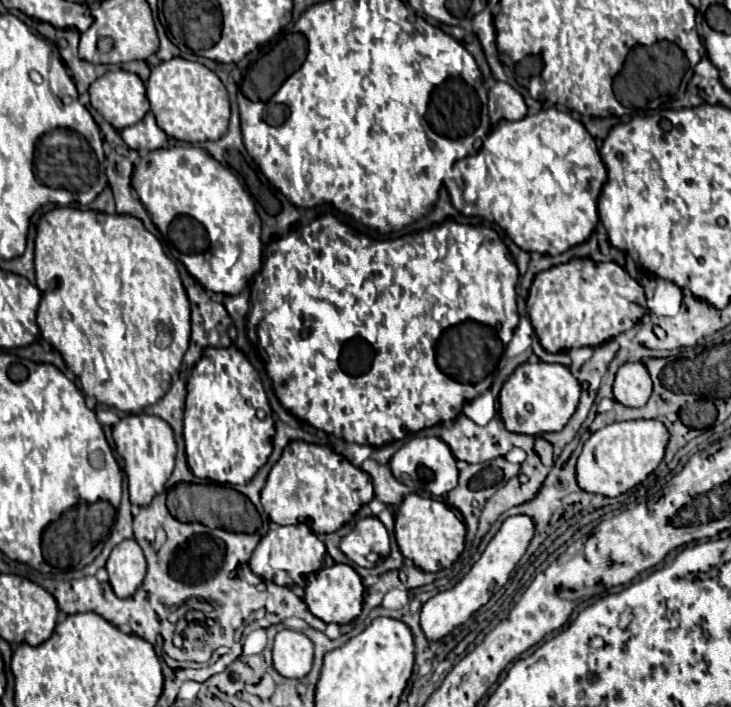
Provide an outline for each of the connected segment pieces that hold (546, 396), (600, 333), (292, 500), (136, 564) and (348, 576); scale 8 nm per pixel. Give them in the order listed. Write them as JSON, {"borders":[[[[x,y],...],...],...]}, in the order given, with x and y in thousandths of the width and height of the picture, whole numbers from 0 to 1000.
{"borders":[[[[732,501],[696,532],[683,557],[683,583],[691,605],[707,614],[737,617],[765,611],[784,588],[792,571],[795,546],[778,521],[740,511]]],[[[784,365],[776,373],[756,376],[732,390],[724,419],[721,419],[721,444],[724,444],[724,453],[729,458],[729,467],[740,484],[740,489],[751,498],[773,498],[778,492],[819,489],[819,487],[847,475],[850,470],[863,467],[884,443],[884,424],[881,410],[874,399],[863,393],[855,379],[847,373],[841,371],[814,373],[804,365]]],[[[415,622],[395,625],[384,651],[373,656],[365,685],[357,696],[357,713],[365,730],[379,741],[420,741],[431,755],[453,755],[464,750],[497,713],[510,707],[510,685],[505,670],[486,662],[472,645],[447,631]]],[[[179,761],[155,775],[144,803],[149,809],[149,826],[155,837],[163,846],[176,846],[193,829],[201,809],[201,795],[193,772]]],[[[456,798],[453,803],[442,803],[434,809],[434,815],[425,815],[417,829],[417,851],[423,863],[442,880],[458,880],[458,883],[475,883],[483,874],[494,868],[497,854],[497,823],[494,815],[475,798]]]]}

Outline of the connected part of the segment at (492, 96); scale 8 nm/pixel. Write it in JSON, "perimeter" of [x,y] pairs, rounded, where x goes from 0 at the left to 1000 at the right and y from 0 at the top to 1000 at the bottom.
{"perimeter":[[[680,115],[668,130],[668,157],[672,175],[677,178],[687,168],[713,170],[721,161],[721,150],[707,127],[694,116]]]}

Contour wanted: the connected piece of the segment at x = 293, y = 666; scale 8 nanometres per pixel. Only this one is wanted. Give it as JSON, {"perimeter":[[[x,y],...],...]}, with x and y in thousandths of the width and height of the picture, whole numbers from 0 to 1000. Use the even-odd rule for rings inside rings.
{"perimeter":[[[384,891],[373,908],[373,945],[390,959],[415,959],[428,942],[428,908],[401,891]]]}

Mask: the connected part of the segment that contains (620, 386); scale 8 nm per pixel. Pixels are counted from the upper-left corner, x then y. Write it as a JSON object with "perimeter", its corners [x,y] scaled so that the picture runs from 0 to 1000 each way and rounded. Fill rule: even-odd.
{"perimeter":[[[858,512],[841,529],[841,563],[863,577],[882,574],[891,560],[891,532],[880,512]]]}

